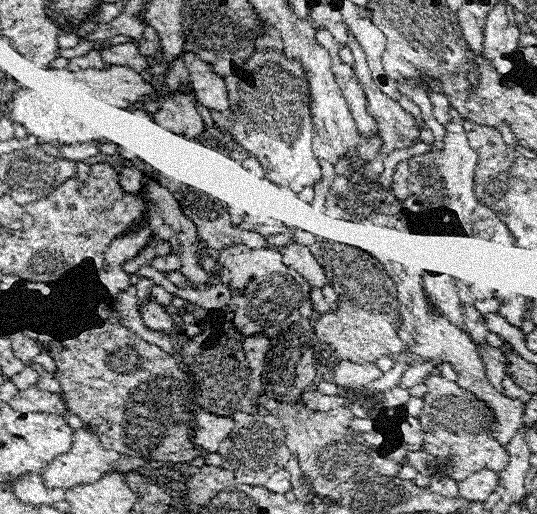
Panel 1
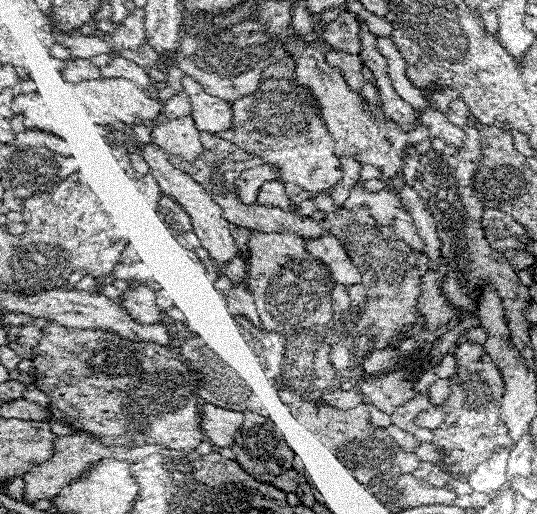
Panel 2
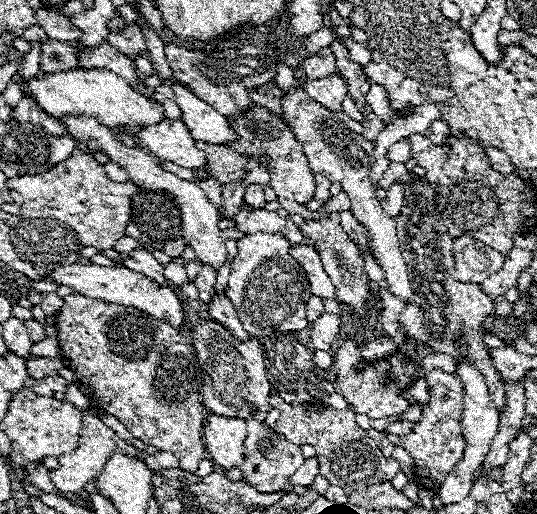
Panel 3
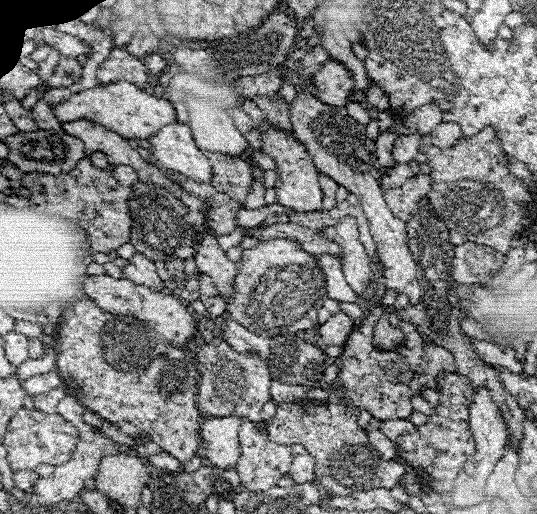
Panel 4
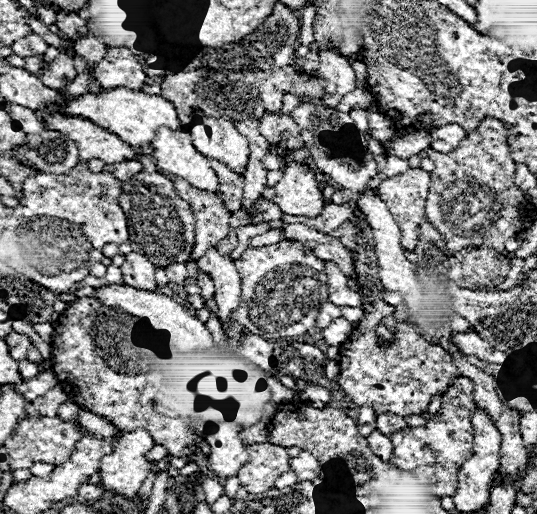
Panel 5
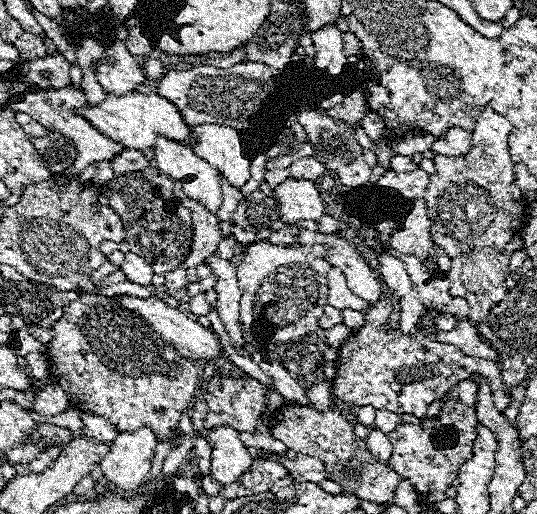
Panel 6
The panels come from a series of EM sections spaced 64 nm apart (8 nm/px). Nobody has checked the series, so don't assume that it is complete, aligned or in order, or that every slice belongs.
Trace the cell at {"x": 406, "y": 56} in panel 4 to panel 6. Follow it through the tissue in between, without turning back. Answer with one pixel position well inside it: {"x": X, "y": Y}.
{"x": 426, "y": 71}

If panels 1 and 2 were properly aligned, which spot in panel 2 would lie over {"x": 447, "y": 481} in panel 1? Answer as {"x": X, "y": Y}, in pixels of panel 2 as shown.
{"x": 460, "y": 471}

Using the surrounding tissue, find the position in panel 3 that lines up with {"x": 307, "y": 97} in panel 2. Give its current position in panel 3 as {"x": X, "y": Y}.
{"x": 288, "y": 116}

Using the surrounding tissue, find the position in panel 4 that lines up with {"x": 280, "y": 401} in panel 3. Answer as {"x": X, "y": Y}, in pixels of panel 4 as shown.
{"x": 279, "y": 397}

